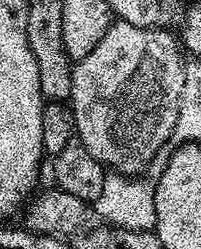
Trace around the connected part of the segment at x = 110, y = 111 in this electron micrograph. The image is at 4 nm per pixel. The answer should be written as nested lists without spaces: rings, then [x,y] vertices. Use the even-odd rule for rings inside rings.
[[[115,19],[109,31],[101,35],[101,43],[97,43],[85,59],[74,62],[69,108],[75,116],[77,141],[108,170],[128,175],[142,174],[147,161],[162,151],[166,141],[172,140],[171,132],[177,123],[181,103],[181,87],[185,87],[185,57],[176,34],[175,37],[173,34],[166,29],[133,27],[133,23]]]

